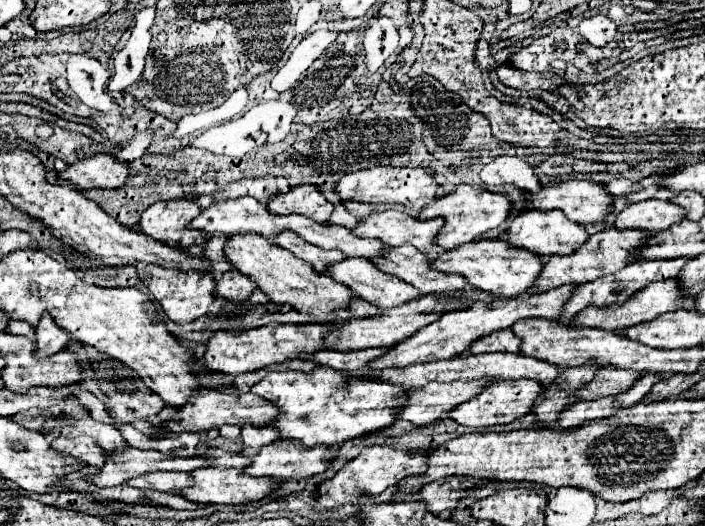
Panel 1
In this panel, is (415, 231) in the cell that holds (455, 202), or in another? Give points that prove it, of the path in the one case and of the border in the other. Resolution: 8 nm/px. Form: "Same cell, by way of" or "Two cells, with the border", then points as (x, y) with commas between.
Two cells, with the border (414, 216), (420, 221), (438, 217), (443, 218), (442, 230), (439, 230), (438, 237), (435, 238), (435, 244), (440, 251)

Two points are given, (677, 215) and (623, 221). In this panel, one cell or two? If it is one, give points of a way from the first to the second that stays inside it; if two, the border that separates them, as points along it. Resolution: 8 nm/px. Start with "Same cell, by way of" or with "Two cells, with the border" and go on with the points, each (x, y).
Same cell, by way of (646, 224)

